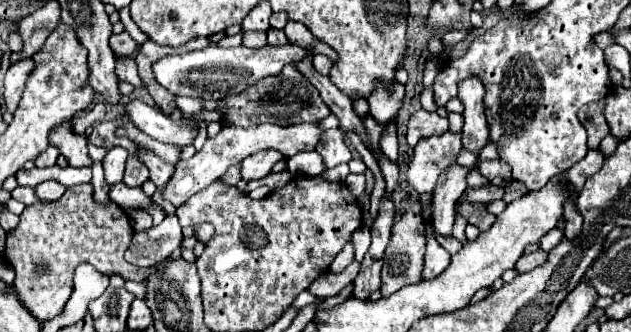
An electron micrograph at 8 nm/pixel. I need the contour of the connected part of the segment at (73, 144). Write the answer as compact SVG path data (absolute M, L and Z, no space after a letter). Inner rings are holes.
M70 122L58 126L50 134L50 144L54 144L64 154L64 158L68 160L68 164L76 166L76 168L92 166L92 160L90 160L88 150L86 150L86 142L88 142L86 136L78 136L78 134L72 132Z

